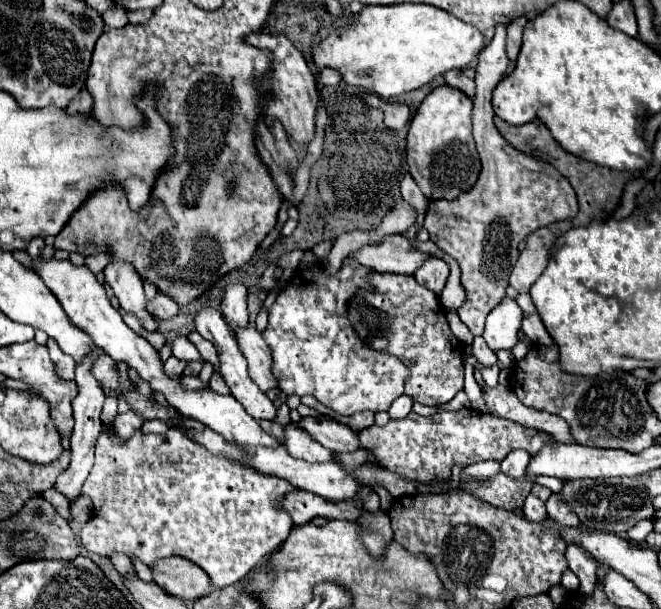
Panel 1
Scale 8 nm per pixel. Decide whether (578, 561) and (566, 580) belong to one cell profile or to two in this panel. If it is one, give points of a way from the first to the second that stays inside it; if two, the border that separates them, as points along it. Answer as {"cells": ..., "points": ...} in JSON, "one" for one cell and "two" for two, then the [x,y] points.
{"cells":"two","points":[[568,568],[571,569],[571,571],[573,571],[573,573],[575,573],[577,577],[579,577],[579,581],[581,583],[580,590]]}

